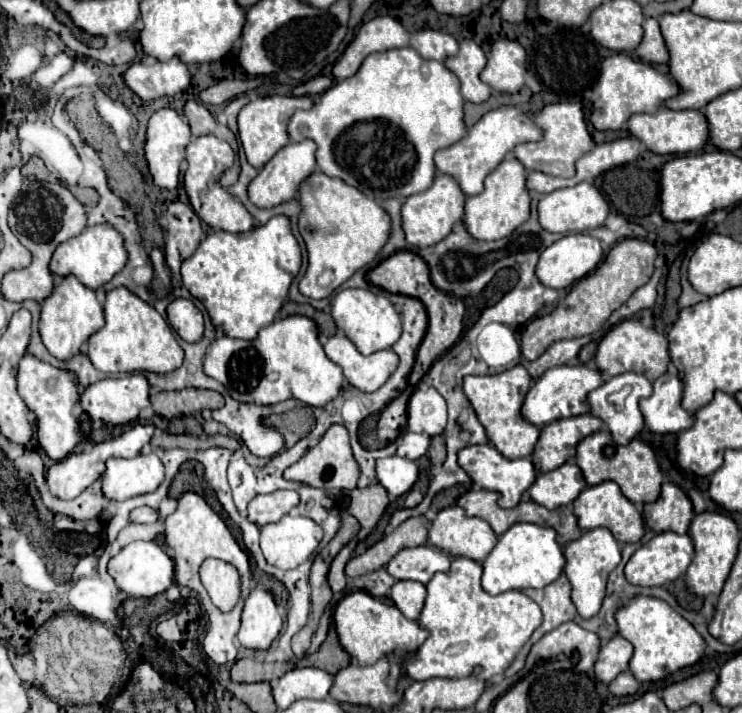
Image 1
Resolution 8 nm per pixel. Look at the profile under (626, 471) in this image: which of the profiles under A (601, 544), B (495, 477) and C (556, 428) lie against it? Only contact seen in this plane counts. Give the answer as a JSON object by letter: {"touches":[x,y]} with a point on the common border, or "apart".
{"A":"apart","B":"apart","C":{"touches":[583,438]}}

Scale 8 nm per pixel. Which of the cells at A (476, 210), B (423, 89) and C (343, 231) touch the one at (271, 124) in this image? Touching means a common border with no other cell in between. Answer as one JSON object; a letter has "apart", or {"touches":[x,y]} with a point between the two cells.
{"A":"apart","B":{"touches":[293,114]},"C":"apart"}

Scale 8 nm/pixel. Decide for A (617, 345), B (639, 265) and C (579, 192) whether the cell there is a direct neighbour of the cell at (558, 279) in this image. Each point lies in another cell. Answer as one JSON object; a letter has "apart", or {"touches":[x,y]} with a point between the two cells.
{"A":"apart","B":{"touches":[581,278]},"C":{"touches":[575,232]}}

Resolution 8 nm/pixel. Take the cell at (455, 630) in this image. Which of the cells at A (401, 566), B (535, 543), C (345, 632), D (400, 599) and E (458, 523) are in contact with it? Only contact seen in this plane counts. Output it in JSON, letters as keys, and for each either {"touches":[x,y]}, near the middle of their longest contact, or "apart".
{"A":{"touches":[440,571]},"B":{"touches":[488,592]},"C":{"touches":[426,637]},"D":{"touches":[424,602]},"E":{"touches":[467,558]}}

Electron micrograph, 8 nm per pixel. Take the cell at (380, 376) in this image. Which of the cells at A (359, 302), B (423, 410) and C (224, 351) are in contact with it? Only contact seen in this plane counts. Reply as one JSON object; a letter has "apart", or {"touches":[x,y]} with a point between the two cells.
{"A":{"touches":[358,349]},"B":"apart","C":{"touches":[333,361]}}

